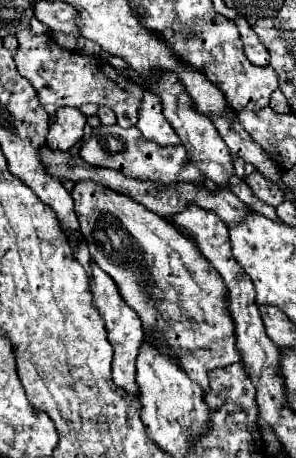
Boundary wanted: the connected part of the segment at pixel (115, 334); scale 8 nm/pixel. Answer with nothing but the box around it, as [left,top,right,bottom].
[90,267,144,395]

